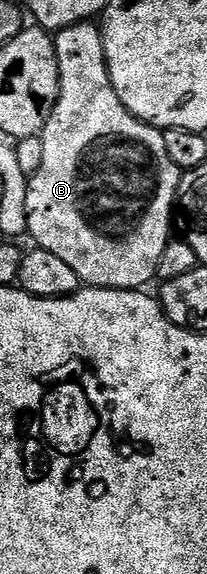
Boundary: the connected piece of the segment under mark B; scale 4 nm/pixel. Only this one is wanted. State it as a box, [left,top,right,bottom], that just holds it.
[26,19,182,289]

